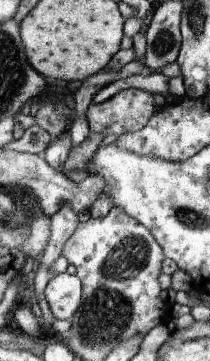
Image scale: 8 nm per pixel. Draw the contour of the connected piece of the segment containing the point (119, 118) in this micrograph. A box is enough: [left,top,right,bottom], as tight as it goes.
[86,89,156,136]

